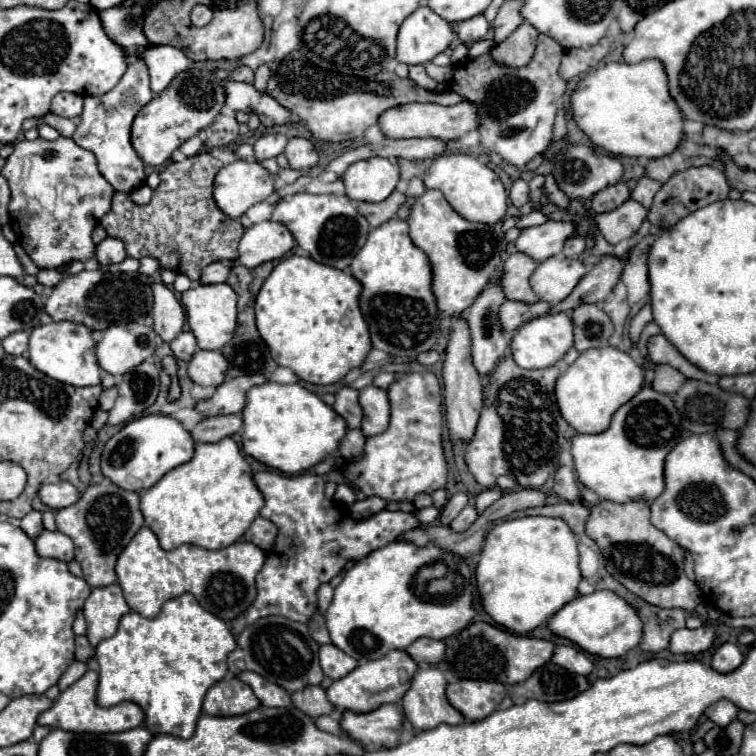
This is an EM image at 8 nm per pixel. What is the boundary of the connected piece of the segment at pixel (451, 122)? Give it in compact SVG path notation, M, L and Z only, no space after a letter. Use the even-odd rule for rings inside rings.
M459 102L455 106L441 106L441 104L403 104L399 108L391 108L379 116L379 126L387 138L443 138L443 140L457 140L467 132L479 126L479 114L475 104Z

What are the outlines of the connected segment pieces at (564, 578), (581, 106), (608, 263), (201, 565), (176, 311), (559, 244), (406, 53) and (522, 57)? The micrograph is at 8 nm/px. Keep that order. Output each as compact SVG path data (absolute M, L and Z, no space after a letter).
M525 516L499 522L485 538L485 550L477 564L477 590L487 614L513 634L525 634L545 624L557 610L579 596L577 584L581 582L577 536L567 528L565 520L549 516Z
M659 60L639 64L609 62L587 74L571 94L577 126L603 150L629 158L659 158L675 152L683 138L683 112L667 88L667 72Z
M607 256L601 260L601 264L593 266L575 286L571 296L567 300L555 304L551 308L551 314L555 312L571 312L571 308L577 308L579 304L597 304L609 296L613 286L617 284L623 270L623 262L615 256Z
M143 526L119 554L115 572L129 608L145 618L155 618L167 600L189 592L199 600L199 604L203 604L203 608L221 620L233 620L253 602L255 576L263 568L263 562L265 552L251 542L235 542L221 550L183 544L167 552L159 546L151 528Z
M153 284L153 328L163 342L175 340L185 326L185 310L175 294L165 284Z
M549 220L543 226L525 228L515 244L519 252L535 258L537 262L543 262L551 256L561 254L565 240L575 236L575 232L577 232L575 222Z
M429 6L409 14L397 34L397 60L405 64L431 62L439 52L447 50L453 40L453 28Z
M521 24L507 40L499 42L493 50L491 56L497 64L509 66L509 68L521 68L531 62L537 46L537 34L531 24Z

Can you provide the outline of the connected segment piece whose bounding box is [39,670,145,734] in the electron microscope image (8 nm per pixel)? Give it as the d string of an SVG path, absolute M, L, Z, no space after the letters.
M87 670L75 684L71 684L55 704L39 716L39 724L49 728L61 728L69 732L93 732L93 734L107 734L107 732L125 732L145 724L145 714L135 702L121 702L111 708L103 708L97 704L97 672Z

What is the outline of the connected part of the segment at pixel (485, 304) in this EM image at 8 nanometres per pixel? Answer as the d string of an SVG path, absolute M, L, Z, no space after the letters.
M489 282L487 288L483 288L483 292L479 292L479 296L475 298L475 304L471 304L471 308L467 308L465 312L469 328L471 328L471 340L473 340L471 358L479 374L491 374L499 358L507 352L509 334L503 332L503 326L499 324L499 308L505 300L507 298L503 296L503 286L499 282Z

